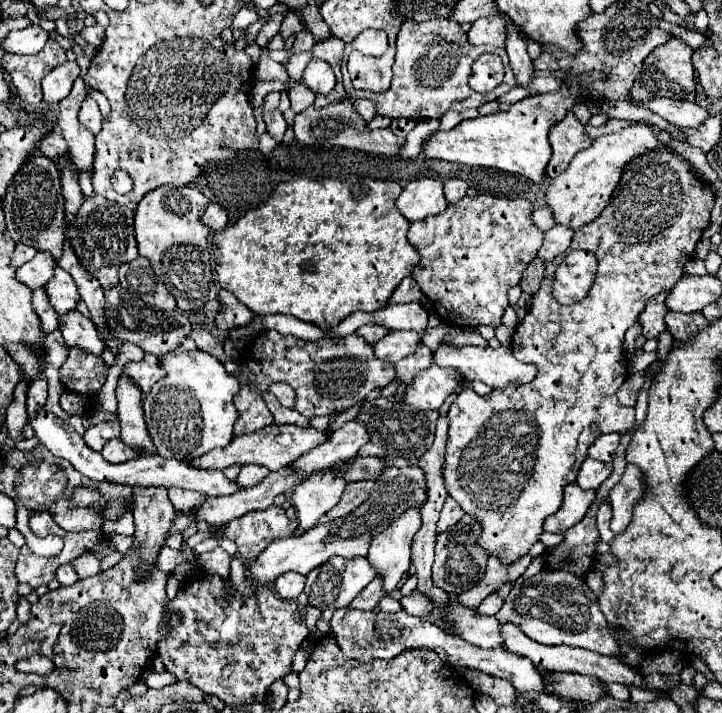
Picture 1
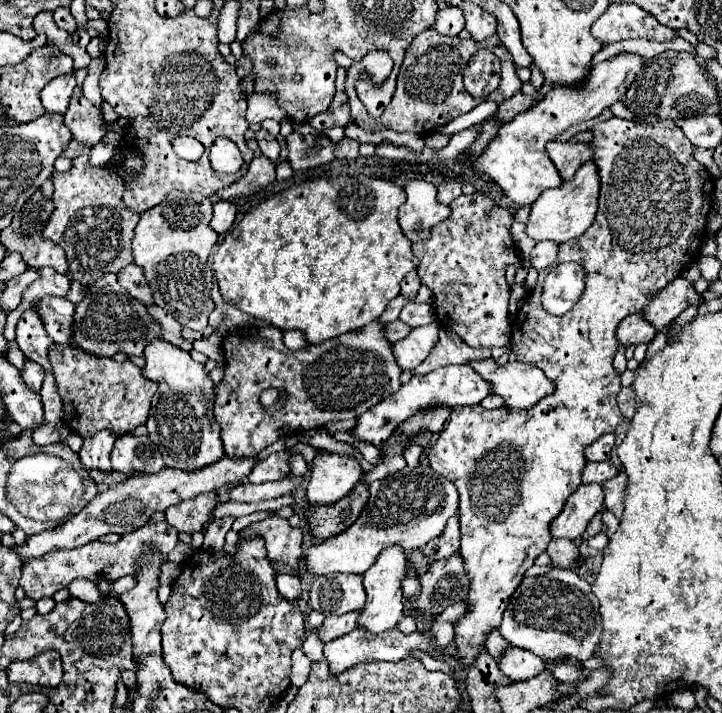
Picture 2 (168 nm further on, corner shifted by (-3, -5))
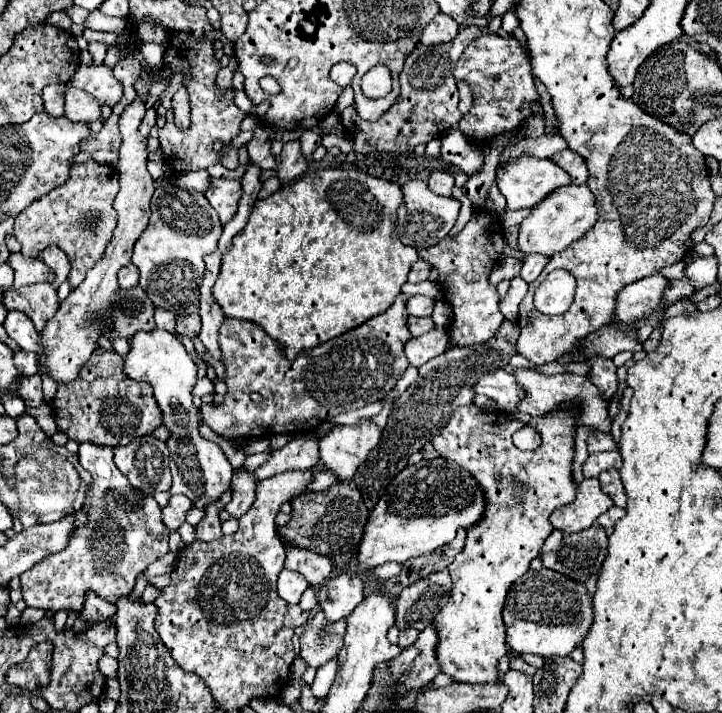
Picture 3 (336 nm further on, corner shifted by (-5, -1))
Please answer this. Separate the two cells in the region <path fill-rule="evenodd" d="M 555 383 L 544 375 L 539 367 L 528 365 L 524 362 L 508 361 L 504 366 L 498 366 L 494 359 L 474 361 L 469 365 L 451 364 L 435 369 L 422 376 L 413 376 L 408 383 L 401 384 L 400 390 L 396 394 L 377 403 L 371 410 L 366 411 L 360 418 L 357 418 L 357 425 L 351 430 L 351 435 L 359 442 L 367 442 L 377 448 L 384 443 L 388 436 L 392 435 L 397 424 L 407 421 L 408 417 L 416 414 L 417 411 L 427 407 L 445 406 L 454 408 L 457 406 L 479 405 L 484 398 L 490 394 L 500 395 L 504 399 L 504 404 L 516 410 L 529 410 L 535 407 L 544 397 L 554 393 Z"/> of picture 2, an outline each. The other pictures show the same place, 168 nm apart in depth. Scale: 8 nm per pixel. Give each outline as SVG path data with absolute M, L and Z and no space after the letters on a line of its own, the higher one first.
M491 358L474 361L471 366L492 384L492 394L500 395L505 406L516 410L535 407L536 403L555 390L555 383L539 367L518 360L498 366Z
M451 364L435 369L422 376L413 376L408 383L401 384L396 394L377 403L371 410L357 418L357 425L351 435L359 442L367 442L377 448L392 435L397 424L407 421L408 417L427 407L479 405L484 398L492 394L492 384L476 373L471 364Z

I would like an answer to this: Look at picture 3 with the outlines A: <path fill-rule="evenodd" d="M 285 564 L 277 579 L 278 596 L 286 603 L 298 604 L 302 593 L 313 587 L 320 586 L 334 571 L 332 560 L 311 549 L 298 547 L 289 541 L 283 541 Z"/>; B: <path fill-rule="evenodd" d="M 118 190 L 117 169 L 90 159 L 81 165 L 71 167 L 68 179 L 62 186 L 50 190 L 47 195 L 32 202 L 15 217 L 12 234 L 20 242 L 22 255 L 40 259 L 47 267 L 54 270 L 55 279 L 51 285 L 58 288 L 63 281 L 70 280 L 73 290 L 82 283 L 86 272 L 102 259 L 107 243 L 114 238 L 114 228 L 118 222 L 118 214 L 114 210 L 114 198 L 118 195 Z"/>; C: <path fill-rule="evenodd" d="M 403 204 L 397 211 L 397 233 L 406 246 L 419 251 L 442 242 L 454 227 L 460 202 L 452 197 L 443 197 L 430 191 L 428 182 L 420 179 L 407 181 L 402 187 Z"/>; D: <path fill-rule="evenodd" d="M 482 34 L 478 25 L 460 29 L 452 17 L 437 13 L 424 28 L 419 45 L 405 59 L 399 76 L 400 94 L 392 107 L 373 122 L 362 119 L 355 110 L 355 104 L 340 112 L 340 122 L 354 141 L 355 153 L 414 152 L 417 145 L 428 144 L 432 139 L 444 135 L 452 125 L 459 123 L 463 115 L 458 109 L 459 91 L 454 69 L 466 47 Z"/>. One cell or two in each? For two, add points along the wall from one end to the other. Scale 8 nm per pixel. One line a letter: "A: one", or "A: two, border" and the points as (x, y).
A: two, border (284, 568), (297, 571), (309, 584)
B: two, border (37, 258), (46, 246), (56, 245), (67, 256), (70, 266), (68, 279)
C: one
D: two, border (460, 29), (454, 38), (437, 45), (419, 43)

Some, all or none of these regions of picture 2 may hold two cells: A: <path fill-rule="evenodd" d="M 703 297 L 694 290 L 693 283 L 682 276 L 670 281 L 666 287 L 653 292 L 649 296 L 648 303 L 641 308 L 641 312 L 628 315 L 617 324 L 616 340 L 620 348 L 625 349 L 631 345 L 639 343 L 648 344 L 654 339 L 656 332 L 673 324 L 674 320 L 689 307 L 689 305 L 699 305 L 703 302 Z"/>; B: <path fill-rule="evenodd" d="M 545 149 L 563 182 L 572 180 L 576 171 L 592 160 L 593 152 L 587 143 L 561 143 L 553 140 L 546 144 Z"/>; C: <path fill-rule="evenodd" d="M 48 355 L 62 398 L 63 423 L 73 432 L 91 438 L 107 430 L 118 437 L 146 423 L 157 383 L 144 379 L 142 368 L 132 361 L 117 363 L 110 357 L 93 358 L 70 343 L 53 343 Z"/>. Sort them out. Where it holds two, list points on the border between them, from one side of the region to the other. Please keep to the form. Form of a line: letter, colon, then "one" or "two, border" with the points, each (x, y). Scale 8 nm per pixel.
A: two, border (641, 312), (640, 315), (656, 331)
B: one
C: one

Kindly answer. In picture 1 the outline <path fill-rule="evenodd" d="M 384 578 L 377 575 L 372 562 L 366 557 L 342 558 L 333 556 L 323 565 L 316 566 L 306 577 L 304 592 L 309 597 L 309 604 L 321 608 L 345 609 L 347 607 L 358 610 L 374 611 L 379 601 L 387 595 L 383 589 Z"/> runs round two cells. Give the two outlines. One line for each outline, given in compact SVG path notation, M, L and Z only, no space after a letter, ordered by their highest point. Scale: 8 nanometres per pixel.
M333 556L323 565L316 566L306 577L304 592L309 597L309 604L321 608L345 609L351 601L369 584L377 575L372 562L366 557L342 558Z
M376 575L372 582L369 582L358 596L351 601L348 607L358 610L374 611L374 608L378 608L379 601L387 595L383 586L384 578Z

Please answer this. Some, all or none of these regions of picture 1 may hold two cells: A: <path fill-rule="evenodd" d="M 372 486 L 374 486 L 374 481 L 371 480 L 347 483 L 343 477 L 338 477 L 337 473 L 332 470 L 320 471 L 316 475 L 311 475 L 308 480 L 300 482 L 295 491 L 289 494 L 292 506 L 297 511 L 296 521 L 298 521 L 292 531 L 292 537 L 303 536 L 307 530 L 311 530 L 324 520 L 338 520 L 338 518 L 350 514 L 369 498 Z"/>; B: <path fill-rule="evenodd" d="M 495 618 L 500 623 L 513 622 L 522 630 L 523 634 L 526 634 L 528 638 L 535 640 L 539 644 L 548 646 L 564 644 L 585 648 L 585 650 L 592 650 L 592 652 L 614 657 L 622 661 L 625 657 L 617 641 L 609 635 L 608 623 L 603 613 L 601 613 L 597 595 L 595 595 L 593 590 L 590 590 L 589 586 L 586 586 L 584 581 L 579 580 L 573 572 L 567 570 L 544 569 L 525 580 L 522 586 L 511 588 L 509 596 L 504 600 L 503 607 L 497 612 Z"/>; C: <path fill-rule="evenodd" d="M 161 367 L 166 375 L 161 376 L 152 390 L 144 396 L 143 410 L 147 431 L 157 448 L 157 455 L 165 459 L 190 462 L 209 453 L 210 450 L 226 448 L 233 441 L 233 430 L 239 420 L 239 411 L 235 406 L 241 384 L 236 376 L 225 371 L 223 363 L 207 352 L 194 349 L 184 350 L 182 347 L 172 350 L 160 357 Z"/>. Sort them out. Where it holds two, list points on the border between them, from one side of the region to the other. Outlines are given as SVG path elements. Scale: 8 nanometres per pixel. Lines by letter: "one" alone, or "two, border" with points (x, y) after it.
A: two, border (347, 483), (342, 490), (339, 500), (325, 514), (325, 519)
B: one
C: one

